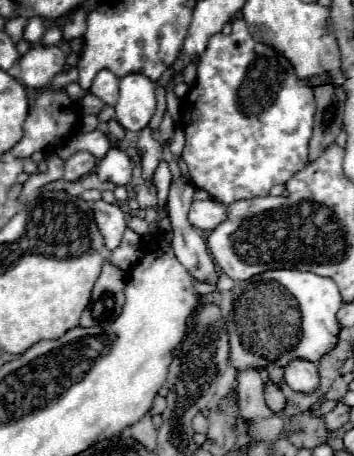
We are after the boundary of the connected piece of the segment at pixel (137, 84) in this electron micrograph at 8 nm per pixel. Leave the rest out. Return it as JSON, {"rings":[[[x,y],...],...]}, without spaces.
{"rings":[[[128,74],[120,80],[120,98],[116,104],[116,118],[124,130],[138,132],[148,126],[156,112],[156,84],[140,74]]]}

